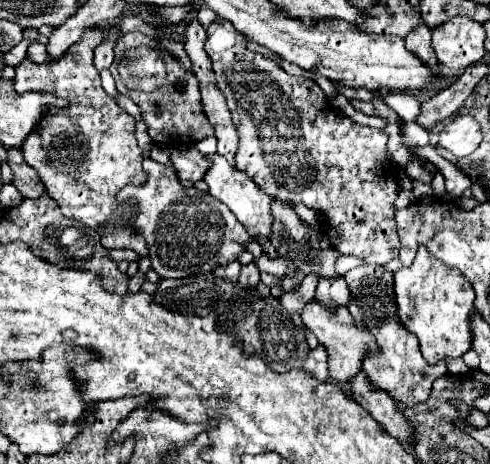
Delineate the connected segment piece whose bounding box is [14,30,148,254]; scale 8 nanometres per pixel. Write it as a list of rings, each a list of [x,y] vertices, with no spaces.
[[[86,30],[56,64],[34,64],[24,58],[16,66],[16,92],[50,92],[70,104],[65,109],[51,107],[48,114],[56,114],[56,118],[43,118],[26,136],[22,152],[26,164],[38,172],[46,192],[58,202],[66,218],[78,220],[92,230],[104,226],[104,248],[130,248],[136,254],[148,254],[142,236],[122,224],[126,220],[116,212],[114,196],[118,190],[126,184],[142,184],[146,172],[142,170],[142,148],[136,142],[134,118],[100,86],[100,74],[94,68],[94,48],[100,42],[102,36],[96,30]]]

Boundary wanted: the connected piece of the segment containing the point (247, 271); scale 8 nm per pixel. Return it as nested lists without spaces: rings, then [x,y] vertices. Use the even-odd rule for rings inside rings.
[[[254,262],[242,266],[242,272],[240,272],[240,280],[238,280],[242,286],[250,286],[250,288],[256,288],[258,282],[260,282],[260,270]]]

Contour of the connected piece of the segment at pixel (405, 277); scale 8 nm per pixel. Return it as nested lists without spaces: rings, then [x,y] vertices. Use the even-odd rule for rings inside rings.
[[[418,248],[418,254],[408,268],[400,268],[394,274],[394,292],[398,302],[398,316],[402,324],[418,336],[420,352],[428,364],[436,364],[446,356],[458,358],[470,348],[468,316],[474,308],[472,284],[460,274],[442,264],[432,264],[428,250]]]

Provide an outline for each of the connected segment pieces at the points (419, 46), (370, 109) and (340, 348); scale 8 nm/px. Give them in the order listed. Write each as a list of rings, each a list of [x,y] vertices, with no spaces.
[[[420,20],[420,24],[414,30],[410,30],[404,40],[406,40],[406,48],[410,52],[420,56],[426,64],[430,64],[436,70],[438,68],[438,60],[436,60],[436,54],[434,54],[432,46],[430,46],[430,36],[432,36],[430,28],[426,26],[424,20]]]
[[[374,98],[374,100],[370,100],[370,102],[362,102],[362,104],[354,104],[354,106],[356,106],[360,112],[364,112],[364,114],[384,118],[388,124],[398,124],[398,126],[402,126],[400,116],[398,116],[390,106],[386,106],[386,102],[384,102],[382,98]]]
[[[310,300],[304,304],[300,318],[302,318],[304,326],[310,328],[314,332],[314,336],[318,338],[318,342],[326,348],[330,376],[338,382],[346,382],[348,378],[352,378],[362,368],[362,360],[366,358],[366,354],[376,350],[374,336],[370,332],[356,330],[356,322],[350,316],[348,308],[338,308],[338,312],[330,312],[330,308],[322,308],[322,304],[318,304],[318,300]]]

